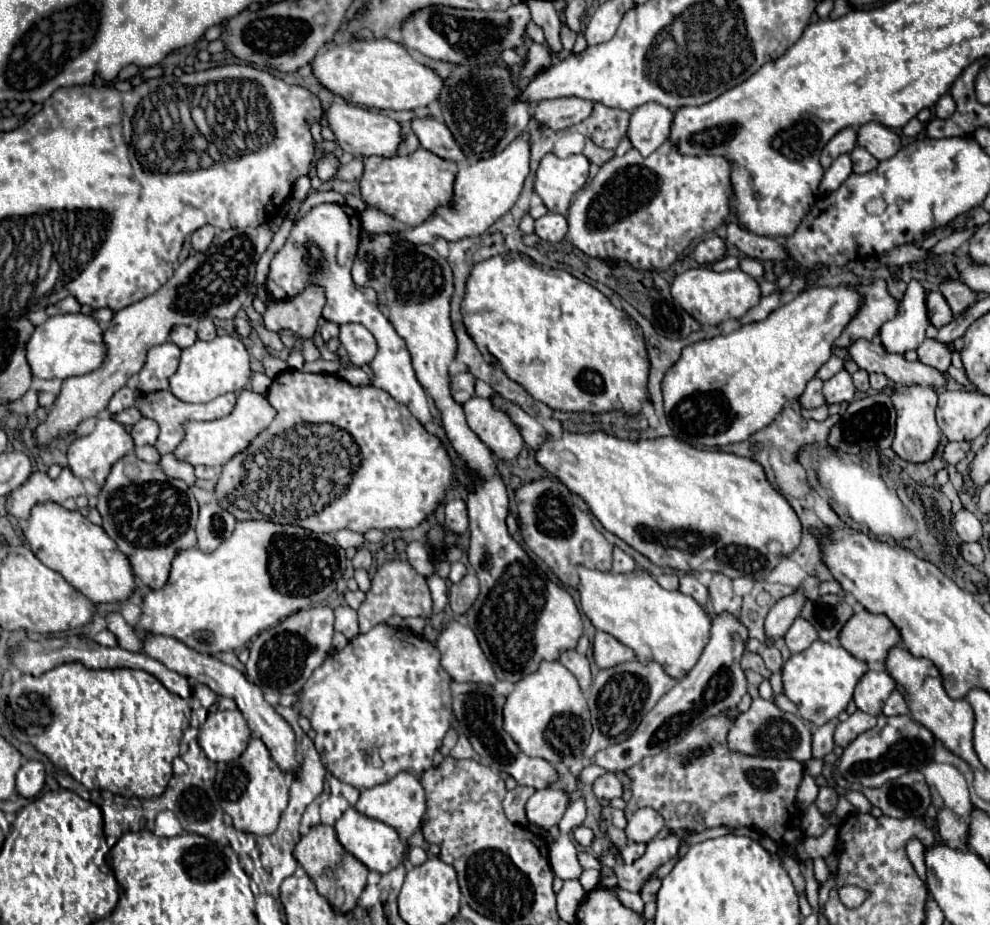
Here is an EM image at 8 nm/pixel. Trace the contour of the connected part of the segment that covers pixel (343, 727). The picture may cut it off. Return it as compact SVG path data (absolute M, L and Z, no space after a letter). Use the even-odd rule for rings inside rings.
M378 623L370 633L360 633L350 639L344 649L330 653L326 661L314 669L292 707L312 723L316 731L314 745L326 771L356 789L370 789L390 781L400 771L418 777L432 767L434 753L452 727L450 681L450 675L440 665L440 653L434 643L410 631L390 627L388 623Z

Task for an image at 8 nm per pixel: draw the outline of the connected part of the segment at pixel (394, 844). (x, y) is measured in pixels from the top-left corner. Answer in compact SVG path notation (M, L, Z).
M350 807L348 811L342 813L342 817L336 821L334 829L336 829L338 841L342 843L342 847L344 847L348 853L352 853L358 861L362 861L362 863L364 863L368 869L372 869L372 871L388 873L388 871L392 871L394 867L398 867L398 863L404 859L406 845L400 841L398 833L396 833L390 825L358 813L354 807Z

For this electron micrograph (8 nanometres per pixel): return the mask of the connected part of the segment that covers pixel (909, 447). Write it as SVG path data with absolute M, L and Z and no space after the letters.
M900 385L894 389L894 393L890 395L892 399L892 405L898 413L896 417L896 437L894 437L894 443L892 443L892 449L906 461L912 461L912 463L924 463L928 461L936 447L938 447L938 441L942 437L942 431L940 427L936 425L936 419L934 419L934 409L936 409L936 391L934 389L926 389L922 385Z

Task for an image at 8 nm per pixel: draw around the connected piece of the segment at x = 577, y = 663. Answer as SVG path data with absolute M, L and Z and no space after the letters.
M570 649L570 651L562 653L560 663L578 679L582 691L586 691L586 689L590 687L590 683L592 683L592 673L590 673L590 661L586 659L586 655L582 655L582 653Z

